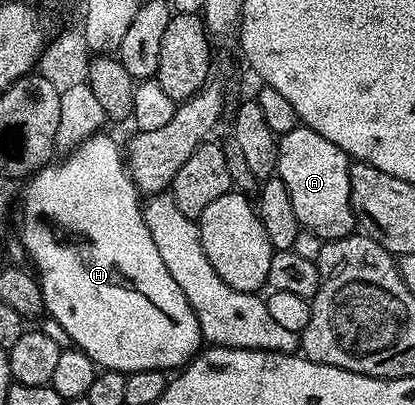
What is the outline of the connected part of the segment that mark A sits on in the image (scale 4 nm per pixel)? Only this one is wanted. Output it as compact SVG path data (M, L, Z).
M297 126L290 133L284 133L280 136L278 142L278 167L276 175L284 182L284 186L288 186L288 198L292 198L292 210L296 210L296 218L301 227L307 228L312 234L316 234L322 241L339 240L345 236L351 235L355 231L356 221L354 219L354 207L350 204L350 165L352 161L350 157L345 156L340 150L340 146L332 146L332 142L328 142L328 138L324 138L324 134L316 134L316 130L305 126Z

